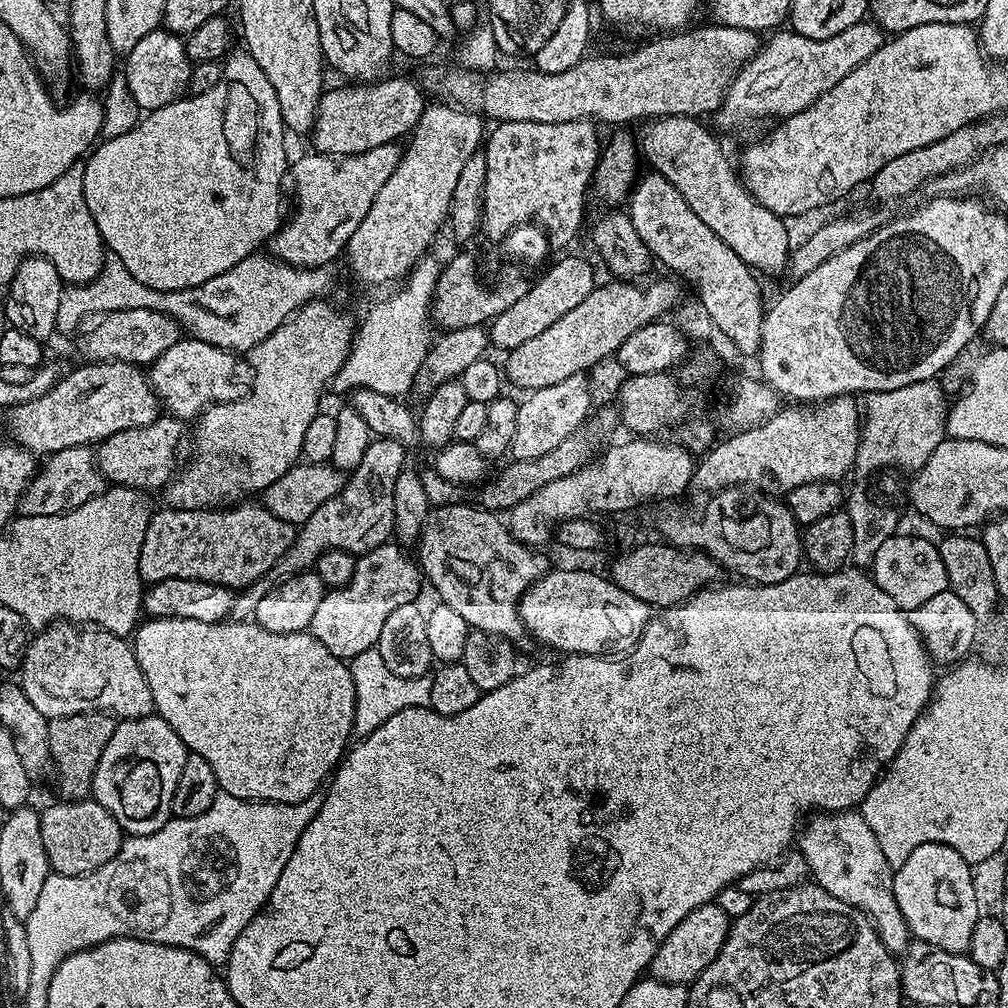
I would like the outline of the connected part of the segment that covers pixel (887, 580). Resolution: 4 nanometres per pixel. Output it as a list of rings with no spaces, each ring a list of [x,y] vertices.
[[[897,534],[886,538],[886,542],[882,542],[882,547],[874,558],[870,575],[896,607],[905,610],[922,606],[922,602],[934,598],[934,594],[949,591],[946,566],[942,566],[939,547],[920,536]]]

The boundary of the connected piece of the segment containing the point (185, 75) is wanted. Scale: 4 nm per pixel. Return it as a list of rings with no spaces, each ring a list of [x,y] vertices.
[[[157,30],[146,34],[134,50],[126,53],[128,65],[123,65],[122,75],[134,94],[134,102],[145,112],[150,113],[167,104],[173,104],[188,92],[188,83],[192,73],[192,61],[184,49],[184,40],[179,35],[167,30]]]

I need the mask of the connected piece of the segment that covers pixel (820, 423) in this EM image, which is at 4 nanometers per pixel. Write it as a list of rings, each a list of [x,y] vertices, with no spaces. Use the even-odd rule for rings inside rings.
[[[834,396],[829,400],[800,402],[795,406],[781,407],[764,424],[753,428],[733,431],[729,440],[713,443],[707,452],[699,457],[692,475],[691,487],[704,494],[715,494],[723,488],[751,486],[756,490],[767,490],[772,494],[786,494],[794,486],[819,480],[839,481],[856,464],[860,449],[860,429],[862,427],[862,408],[855,404],[852,396]]]

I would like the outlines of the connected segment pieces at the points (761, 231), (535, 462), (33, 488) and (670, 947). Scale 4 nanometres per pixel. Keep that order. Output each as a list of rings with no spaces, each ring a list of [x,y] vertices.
[[[662,116],[651,121],[652,124],[644,132],[644,137],[639,137],[638,144],[642,149],[642,154],[653,164],[655,171],[664,176],[686,198],[686,206],[742,258],[742,262],[748,265],[749,269],[760,272],[780,272],[789,267],[790,253],[794,247],[793,241],[788,241],[788,228],[785,221],[778,214],[766,210],[754,197],[750,195],[744,187],[737,169],[728,161],[726,153],[720,149],[720,144],[703,128],[699,119],[691,116]]]
[[[608,408],[598,412],[595,413],[595,416],[597,415],[596,421],[594,421],[594,416],[587,427],[570,434],[570,438],[565,438],[560,445],[554,446],[554,450],[550,450],[550,454],[542,454],[542,458],[534,458],[533,460],[513,459],[509,468],[504,468],[497,474],[496,480],[490,481],[491,479],[489,479],[487,482],[481,483],[478,488],[480,491],[479,507],[495,510],[500,514],[507,513],[514,506],[518,506],[518,502],[530,498],[530,494],[542,490],[542,486],[555,482],[558,478],[566,478],[566,474],[574,474],[579,468],[584,467],[593,457],[594,451],[592,452],[592,450],[599,442],[600,436],[606,435],[611,430],[612,423],[615,425],[618,420],[617,413],[613,409],[612,412]]]
[[[74,446],[70,450],[58,450],[47,457],[48,460],[39,465],[38,471],[28,483],[28,489],[20,496],[19,515],[49,516],[62,514],[70,508],[77,508],[90,498],[105,491],[106,481],[96,465],[96,453],[88,446]]]
[[[713,902],[698,906],[690,914],[686,914],[686,918],[682,918],[682,922],[678,922],[678,926],[670,930],[662,946],[658,946],[658,954],[654,954],[650,965],[651,979],[671,984],[691,985],[693,980],[700,977],[702,970],[706,970],[706,966],[710,966],[714,958],[718,958],[728,937],[729,927],[730,918],[719,904]]]

